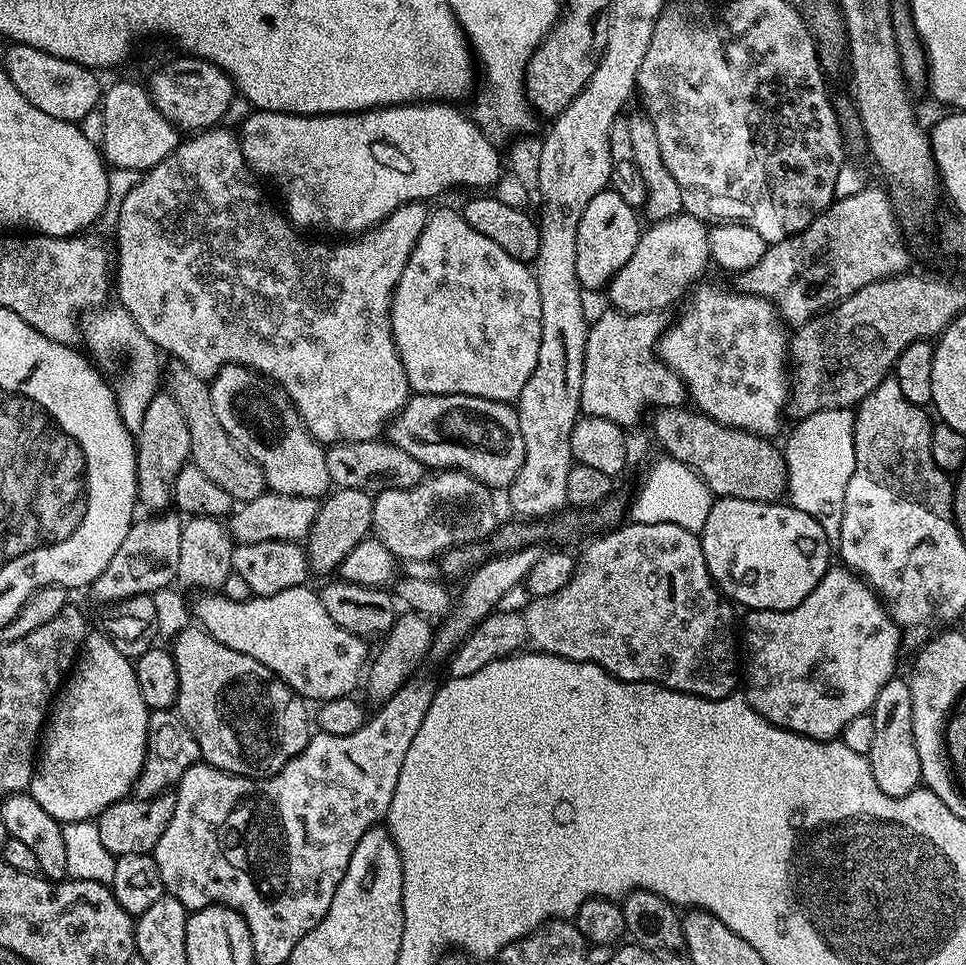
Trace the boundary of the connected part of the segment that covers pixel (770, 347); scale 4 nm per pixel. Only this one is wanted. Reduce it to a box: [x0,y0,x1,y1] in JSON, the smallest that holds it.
[658,282,790,437]

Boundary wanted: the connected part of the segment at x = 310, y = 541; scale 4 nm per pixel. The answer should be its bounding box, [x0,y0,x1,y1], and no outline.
[304,488,373,574]

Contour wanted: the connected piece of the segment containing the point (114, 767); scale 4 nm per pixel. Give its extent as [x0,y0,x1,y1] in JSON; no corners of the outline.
[30,630,150,825]

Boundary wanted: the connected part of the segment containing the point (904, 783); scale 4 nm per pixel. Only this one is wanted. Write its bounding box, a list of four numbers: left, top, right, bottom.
[868,678,922,798]

